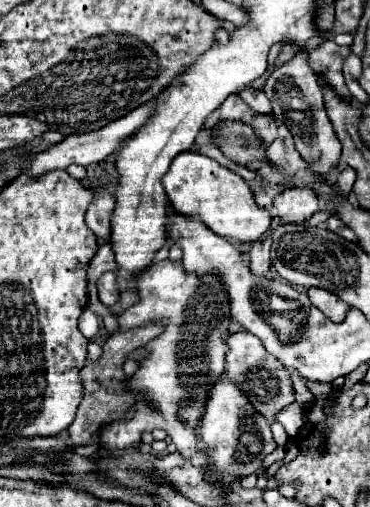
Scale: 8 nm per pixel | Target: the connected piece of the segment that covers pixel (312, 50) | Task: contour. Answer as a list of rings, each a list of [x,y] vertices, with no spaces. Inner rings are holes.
[[[324,39],[322,43],[308,47],[306,53],[308,53],[308,65],[318,75],[318,79],[330,85],[338,97],[350,101],[350,91],[346,89],[342,77],[342,63],[344,57],[350,53],[350,47],[340,47],[332,39]]]

